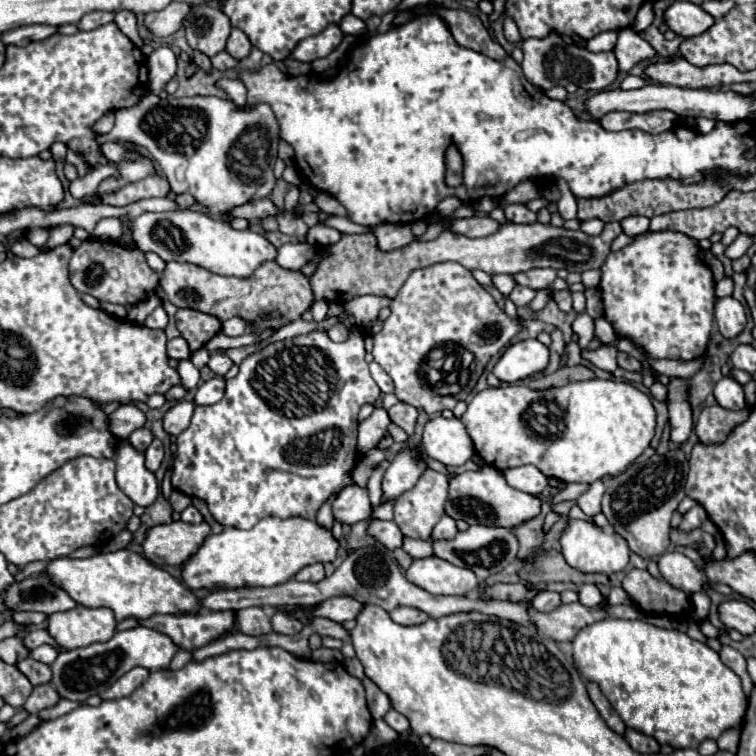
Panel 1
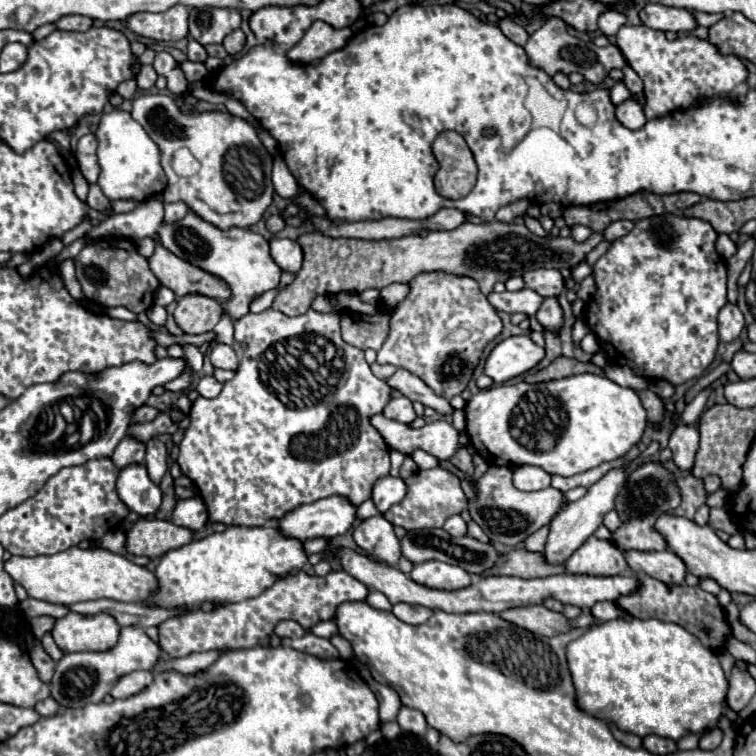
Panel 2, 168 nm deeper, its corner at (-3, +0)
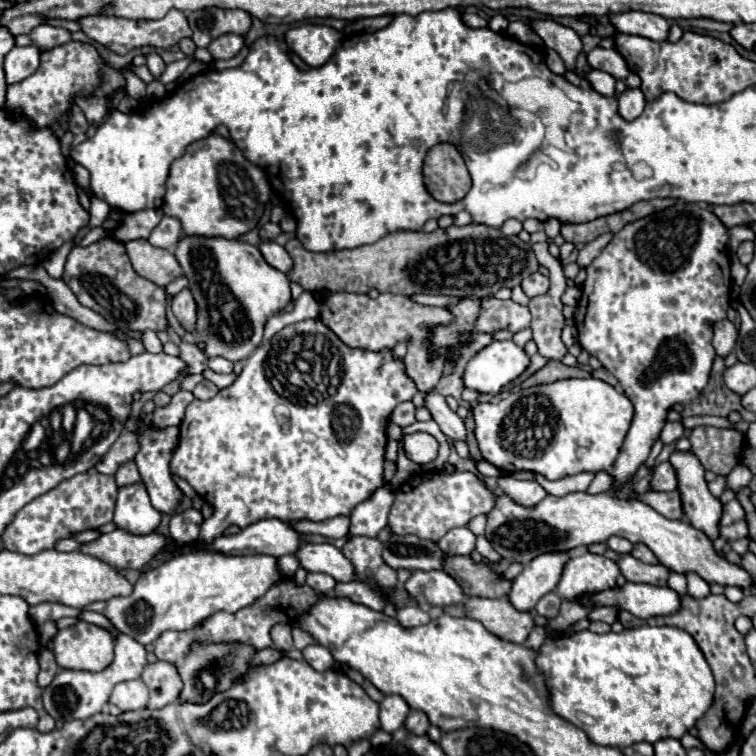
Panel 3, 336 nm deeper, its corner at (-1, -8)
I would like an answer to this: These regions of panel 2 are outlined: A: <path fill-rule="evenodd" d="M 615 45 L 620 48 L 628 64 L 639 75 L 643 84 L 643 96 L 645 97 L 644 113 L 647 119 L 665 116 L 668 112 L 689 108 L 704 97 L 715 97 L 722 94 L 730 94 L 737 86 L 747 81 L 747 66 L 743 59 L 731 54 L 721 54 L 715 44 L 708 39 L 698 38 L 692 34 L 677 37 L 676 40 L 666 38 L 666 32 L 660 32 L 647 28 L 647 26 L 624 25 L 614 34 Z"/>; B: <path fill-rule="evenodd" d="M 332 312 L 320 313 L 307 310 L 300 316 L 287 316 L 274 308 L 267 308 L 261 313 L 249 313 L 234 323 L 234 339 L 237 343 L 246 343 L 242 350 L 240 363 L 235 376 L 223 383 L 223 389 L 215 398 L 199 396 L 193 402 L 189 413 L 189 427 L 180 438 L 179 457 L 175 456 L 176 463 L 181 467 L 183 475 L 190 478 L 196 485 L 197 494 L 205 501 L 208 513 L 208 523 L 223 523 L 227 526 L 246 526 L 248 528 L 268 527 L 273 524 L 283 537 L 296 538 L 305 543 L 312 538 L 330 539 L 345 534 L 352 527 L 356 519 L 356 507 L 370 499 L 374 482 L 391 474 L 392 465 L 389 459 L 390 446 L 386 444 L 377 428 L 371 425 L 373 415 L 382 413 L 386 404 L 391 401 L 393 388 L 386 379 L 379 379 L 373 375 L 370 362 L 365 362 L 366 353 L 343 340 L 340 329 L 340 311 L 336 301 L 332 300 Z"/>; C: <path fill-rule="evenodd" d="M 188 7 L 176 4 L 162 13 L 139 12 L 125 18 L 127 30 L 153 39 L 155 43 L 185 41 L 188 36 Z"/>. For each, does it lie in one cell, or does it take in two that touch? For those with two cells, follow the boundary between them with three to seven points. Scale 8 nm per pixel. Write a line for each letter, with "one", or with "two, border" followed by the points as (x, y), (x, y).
A: one
B: two, border (356, 506), (343, 495), (331, 495), (314, 502), (302, 503), (275, 519), (273, 523)
C: one

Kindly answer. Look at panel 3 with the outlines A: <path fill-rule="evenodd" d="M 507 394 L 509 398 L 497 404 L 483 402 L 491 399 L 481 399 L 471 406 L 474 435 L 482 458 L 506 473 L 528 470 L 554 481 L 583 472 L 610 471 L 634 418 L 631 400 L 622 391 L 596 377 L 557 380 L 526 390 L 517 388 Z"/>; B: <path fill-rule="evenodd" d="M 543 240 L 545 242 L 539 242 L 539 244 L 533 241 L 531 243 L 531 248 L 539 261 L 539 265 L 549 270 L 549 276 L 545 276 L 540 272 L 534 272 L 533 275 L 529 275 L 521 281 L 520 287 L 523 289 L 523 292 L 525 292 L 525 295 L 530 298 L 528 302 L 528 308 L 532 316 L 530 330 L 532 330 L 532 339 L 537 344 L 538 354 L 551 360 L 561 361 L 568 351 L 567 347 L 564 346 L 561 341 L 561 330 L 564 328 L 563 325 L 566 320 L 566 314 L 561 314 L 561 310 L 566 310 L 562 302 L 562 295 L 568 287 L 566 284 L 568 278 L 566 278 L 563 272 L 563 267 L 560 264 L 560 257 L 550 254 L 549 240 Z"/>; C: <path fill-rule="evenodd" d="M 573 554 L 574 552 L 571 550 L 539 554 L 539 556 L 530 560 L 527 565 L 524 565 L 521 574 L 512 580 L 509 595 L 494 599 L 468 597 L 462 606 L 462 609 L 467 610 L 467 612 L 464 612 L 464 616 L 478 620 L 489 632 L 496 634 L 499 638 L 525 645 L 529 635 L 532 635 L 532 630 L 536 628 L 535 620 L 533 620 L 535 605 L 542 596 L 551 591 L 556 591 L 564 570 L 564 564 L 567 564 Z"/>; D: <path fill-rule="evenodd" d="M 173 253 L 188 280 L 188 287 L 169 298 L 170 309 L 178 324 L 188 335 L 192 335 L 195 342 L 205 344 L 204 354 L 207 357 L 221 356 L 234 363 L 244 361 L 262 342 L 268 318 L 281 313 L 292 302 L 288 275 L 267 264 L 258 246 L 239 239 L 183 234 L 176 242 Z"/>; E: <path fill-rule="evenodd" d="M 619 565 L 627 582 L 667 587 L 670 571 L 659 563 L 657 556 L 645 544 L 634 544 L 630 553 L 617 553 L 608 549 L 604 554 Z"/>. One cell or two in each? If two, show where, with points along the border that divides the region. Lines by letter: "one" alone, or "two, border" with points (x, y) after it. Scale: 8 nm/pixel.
A: one
B: two, border (548, 276), (549, 286), (547, 291), (530, 299)
C: two, border (508, 595), (507, 597), (514, 607), (532, 612)
D: two, border (188, 286), (196, 303), (196, 324), (193, 334)
E: two, border (629, 553), (647, 563), (658, 563)

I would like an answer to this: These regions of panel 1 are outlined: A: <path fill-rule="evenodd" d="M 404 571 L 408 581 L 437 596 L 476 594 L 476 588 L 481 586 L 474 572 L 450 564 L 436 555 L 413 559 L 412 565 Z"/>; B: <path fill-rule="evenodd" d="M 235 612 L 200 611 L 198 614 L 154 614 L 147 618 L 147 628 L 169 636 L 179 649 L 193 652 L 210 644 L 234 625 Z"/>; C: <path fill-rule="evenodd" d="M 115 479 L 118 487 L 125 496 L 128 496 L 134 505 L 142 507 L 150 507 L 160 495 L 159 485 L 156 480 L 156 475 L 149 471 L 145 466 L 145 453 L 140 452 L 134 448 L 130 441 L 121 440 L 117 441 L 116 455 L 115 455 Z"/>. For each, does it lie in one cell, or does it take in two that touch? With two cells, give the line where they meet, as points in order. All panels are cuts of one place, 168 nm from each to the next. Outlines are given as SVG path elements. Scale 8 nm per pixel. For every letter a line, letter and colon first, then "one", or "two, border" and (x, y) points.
A: one
B: one
C: one

